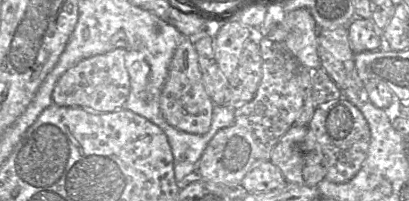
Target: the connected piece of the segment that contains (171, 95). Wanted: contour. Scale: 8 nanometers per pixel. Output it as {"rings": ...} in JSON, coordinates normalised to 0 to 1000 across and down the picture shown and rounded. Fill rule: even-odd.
{"rings":[[[452,189],[423,279],[411,383],[394,458],[391,537],[408,612],[440,652],[496,672],[513,642],[526,517],[499,433],[484,264],[465,189]]]}

